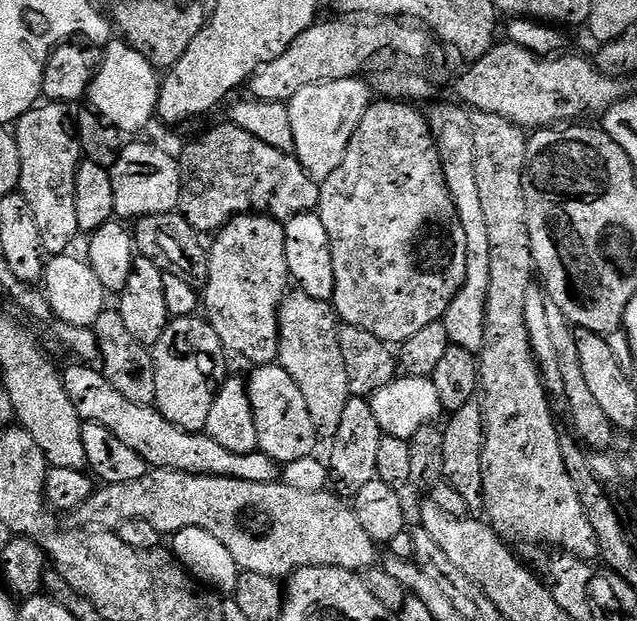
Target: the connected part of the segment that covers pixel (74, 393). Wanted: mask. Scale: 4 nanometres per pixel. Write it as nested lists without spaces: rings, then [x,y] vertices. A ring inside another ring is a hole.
[[[72,362],[68,369],[63,369],[62,375],[66,394],[70,394],[70,402],[74,402],[74,410],[78,410],[81,421],[106,426],[114,438],[119,438],[126,446],[130,446],[130,450],[134,450],[134,454],[144,459],[149,469],[165,468],[195,476],[221,476],[263,484],[275,484],[281,479],[281,465],[266,453],[257,450],[250,454],[234,454],[234,450],[226,450],[226,446],[214,442],[214,438],[204,432],[180,429],[167,421],[155,406],[139,405],[118,394],[99,367]]]

